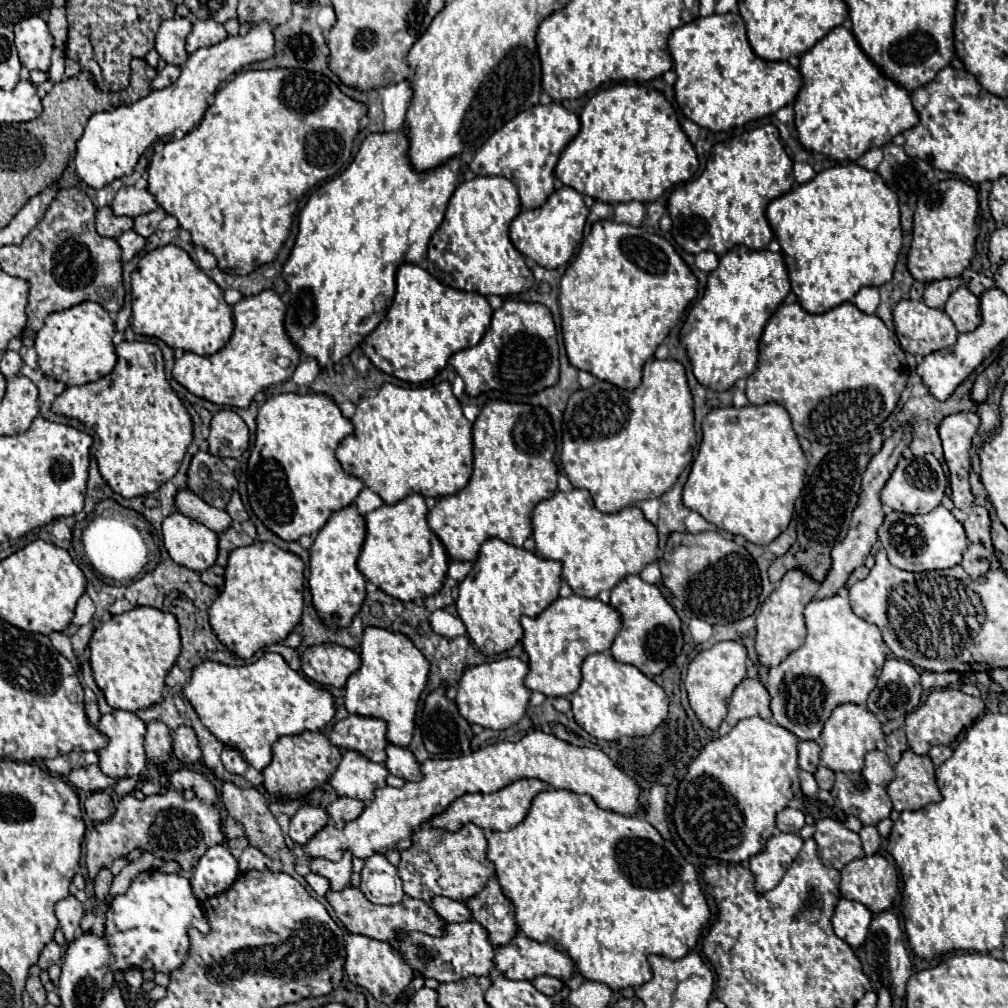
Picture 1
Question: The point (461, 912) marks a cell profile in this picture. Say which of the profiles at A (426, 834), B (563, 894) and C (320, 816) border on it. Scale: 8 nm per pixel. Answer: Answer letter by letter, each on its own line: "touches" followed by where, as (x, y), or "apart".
A: touches (447, 898)
B: apart
C: apart

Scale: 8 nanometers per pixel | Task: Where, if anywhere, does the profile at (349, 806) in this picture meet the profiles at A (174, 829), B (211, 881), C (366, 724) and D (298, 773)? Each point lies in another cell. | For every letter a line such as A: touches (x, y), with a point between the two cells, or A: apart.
A: apart
B: apart
C: apart
D: apart

